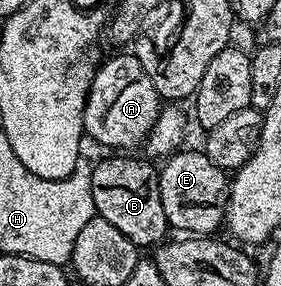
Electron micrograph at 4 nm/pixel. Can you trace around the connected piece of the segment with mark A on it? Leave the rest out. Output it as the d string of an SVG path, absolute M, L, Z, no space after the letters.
M120 51L117 57L112 57L104 66L97 68L92 75L92 86L84 108L84 132L89 138L93 137L100 145L105 145L108 151L132 151L135 147L143 146L148 132L154 127L162 108L162 99L150 83L150 75L146 75L146 67L137 59L135 52Z

